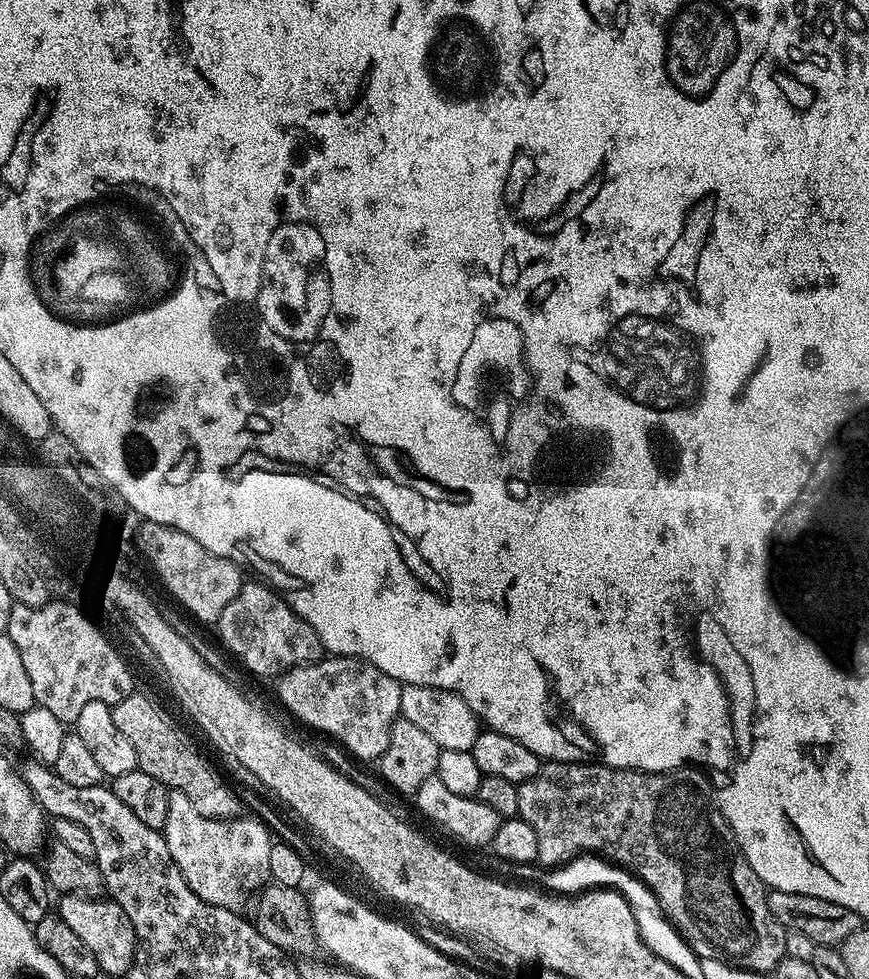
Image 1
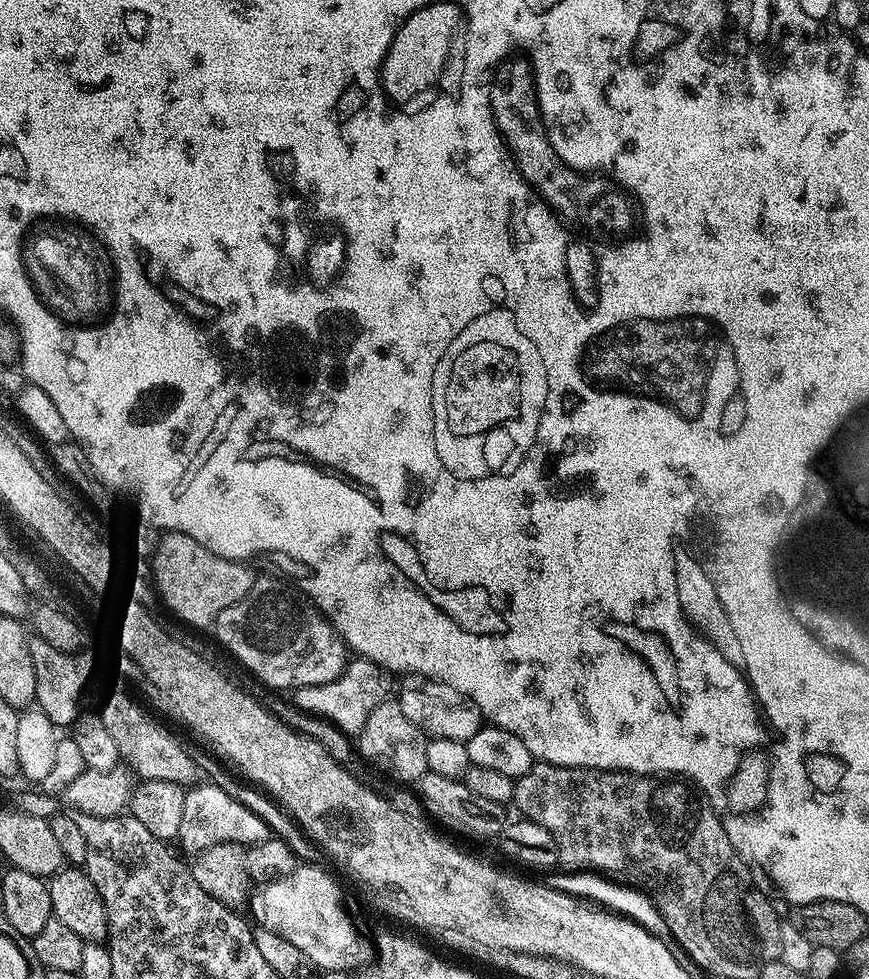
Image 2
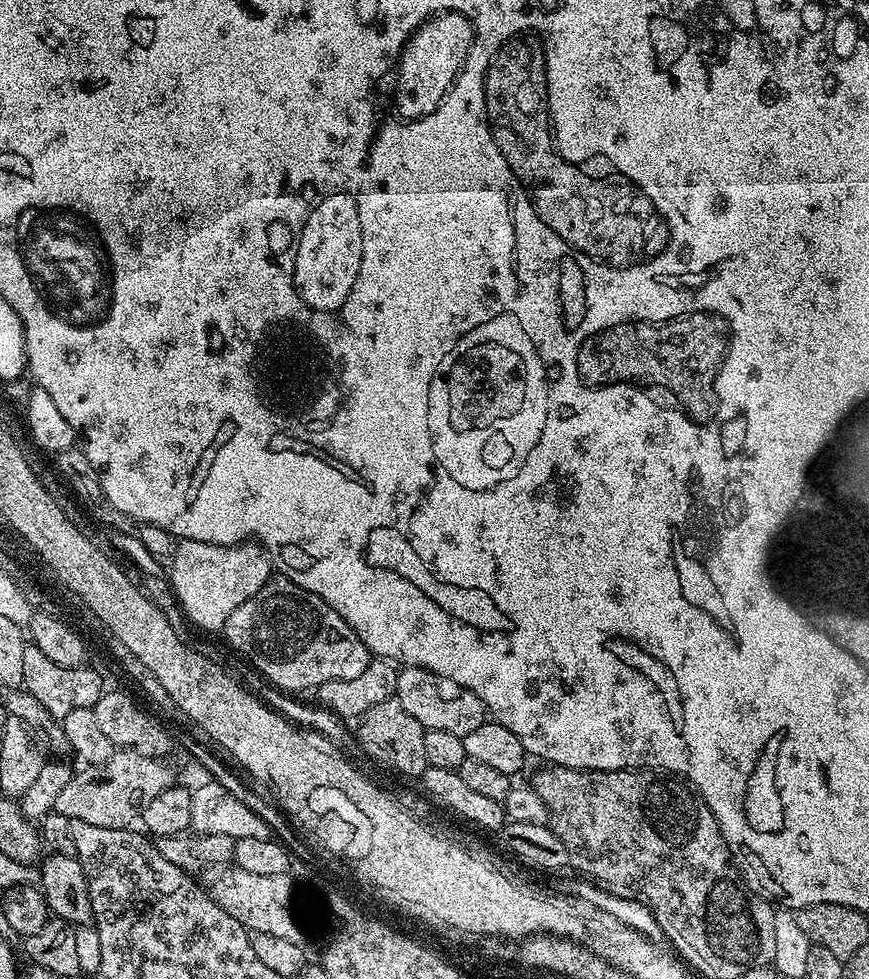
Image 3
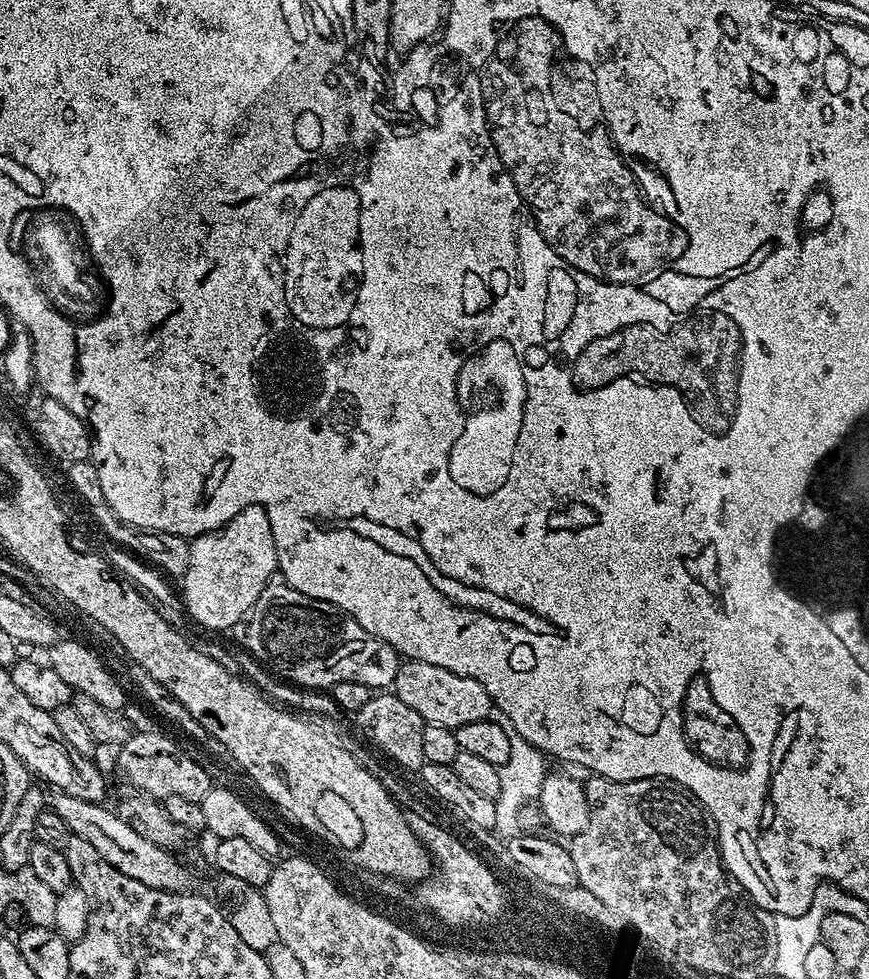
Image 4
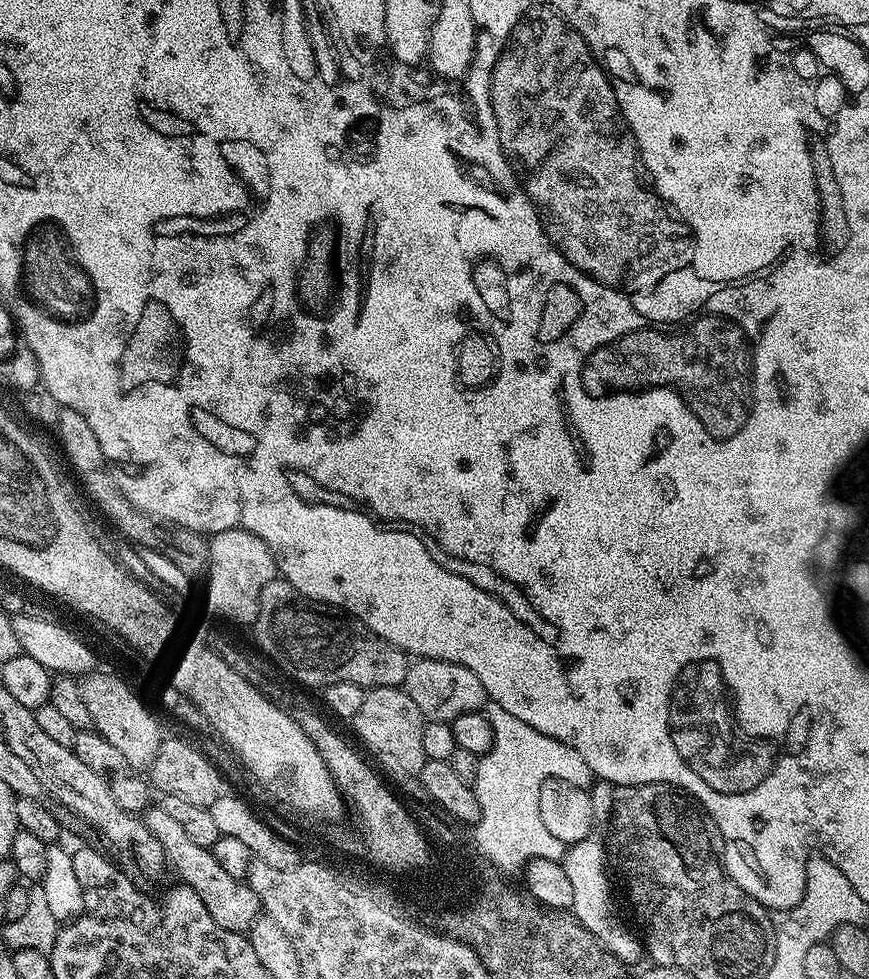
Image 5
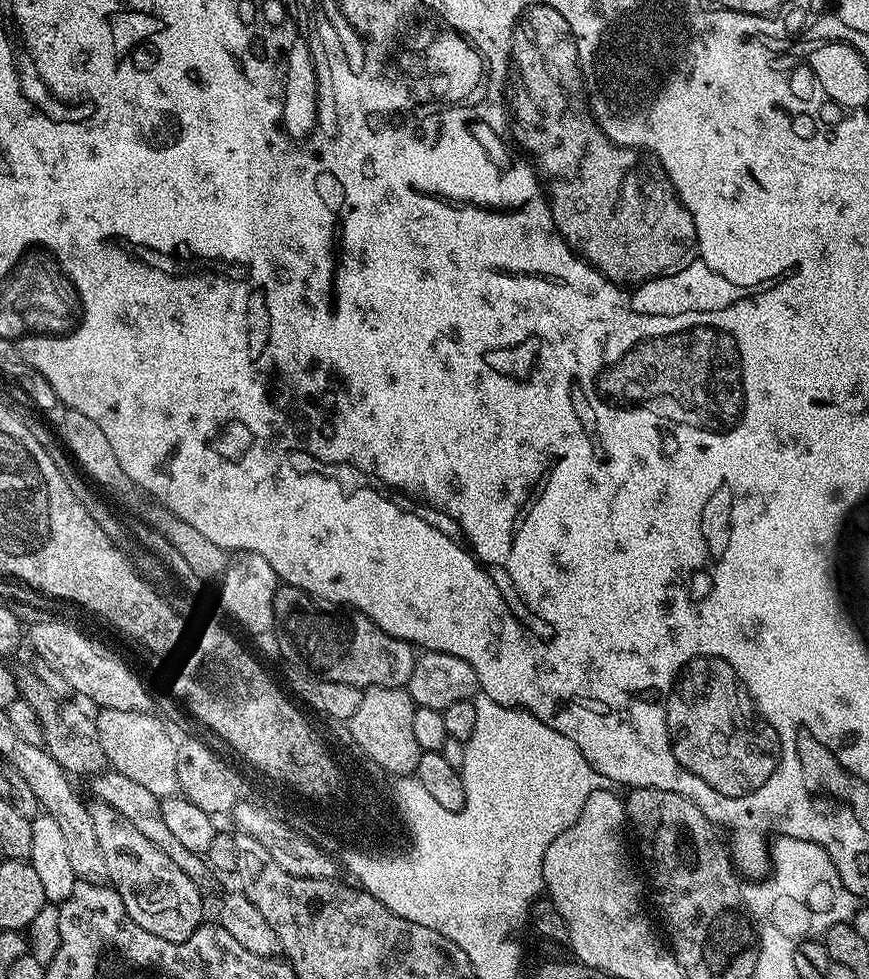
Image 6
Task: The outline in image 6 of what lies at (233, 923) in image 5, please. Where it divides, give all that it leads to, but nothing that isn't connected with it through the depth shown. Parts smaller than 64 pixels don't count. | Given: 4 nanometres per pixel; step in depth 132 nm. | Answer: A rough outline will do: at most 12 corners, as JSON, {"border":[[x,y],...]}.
{"border":[[126,774],[91,777],[99,803],[118,810],[197,886],[210,876],[162,822],[161,797]]}

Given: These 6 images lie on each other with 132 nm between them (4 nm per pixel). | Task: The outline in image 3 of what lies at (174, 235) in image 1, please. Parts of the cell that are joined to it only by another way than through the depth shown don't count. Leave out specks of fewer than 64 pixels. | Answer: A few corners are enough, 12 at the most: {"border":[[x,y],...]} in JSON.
{"border":[[24,204],[8,238],[66,329],[109,325],[120,254],[76,204]]}

